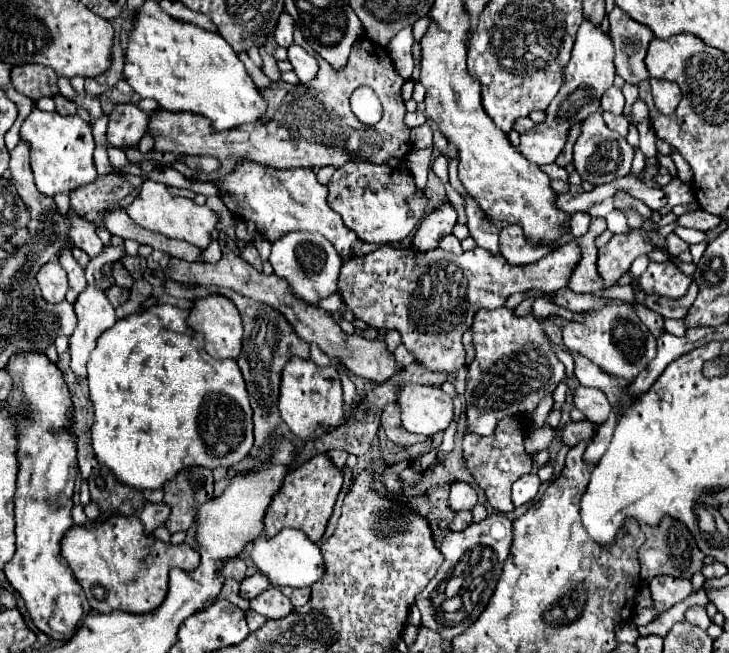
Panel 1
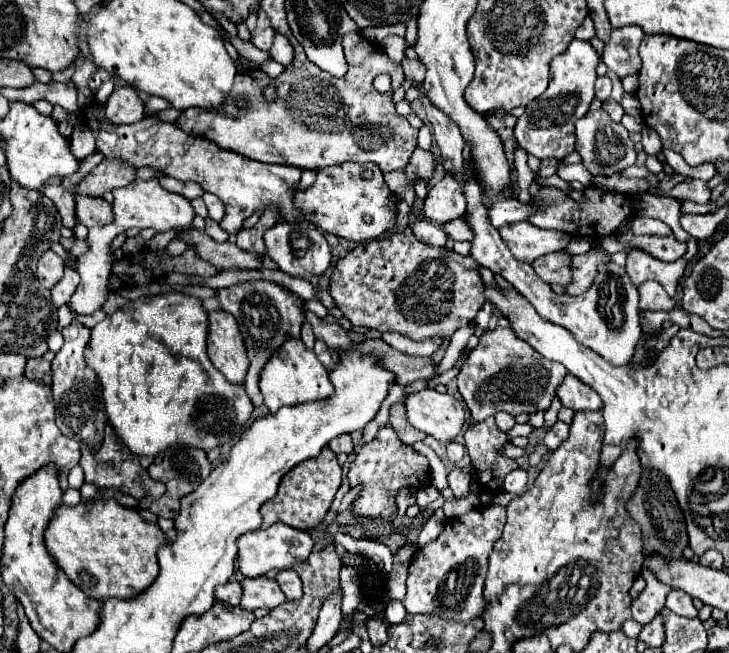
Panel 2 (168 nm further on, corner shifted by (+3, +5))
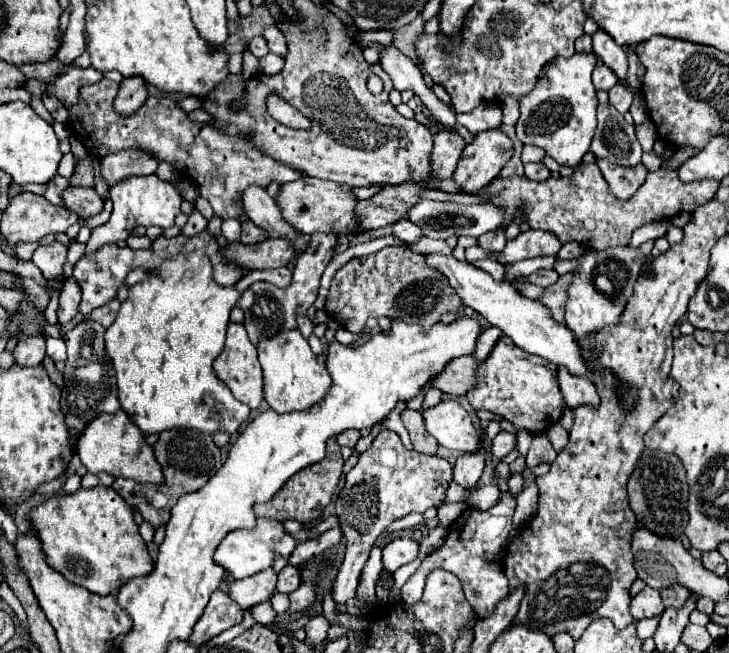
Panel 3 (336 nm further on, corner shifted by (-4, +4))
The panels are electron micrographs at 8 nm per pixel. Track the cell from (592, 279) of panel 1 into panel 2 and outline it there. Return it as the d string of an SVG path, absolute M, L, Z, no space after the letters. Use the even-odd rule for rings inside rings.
M566 252L546 254L544 258L538 258L532 264L532 268L548 284L568 286L570 280L572 280L572 274L570 274L570 256Z

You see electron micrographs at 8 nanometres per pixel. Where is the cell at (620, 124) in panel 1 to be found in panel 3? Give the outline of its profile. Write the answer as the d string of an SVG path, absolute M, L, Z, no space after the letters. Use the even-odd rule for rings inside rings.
M619 81L619 83L609 91L609 101L611 101L611 105L613 105L619 113L627 113L629 107L631 107L633 95L631 95L631 91L627 91L625 85Z

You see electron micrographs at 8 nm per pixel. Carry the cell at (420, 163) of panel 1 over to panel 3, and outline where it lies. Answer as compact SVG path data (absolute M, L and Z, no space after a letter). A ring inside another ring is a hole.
M391 245L367 257L347 261L331 279L325 309L351 333L361 333L369 317L415 323L429 331L439 323L441 315L461 313L463 301L447 283L447 277L425 263L423 253L411 251L407 245Z

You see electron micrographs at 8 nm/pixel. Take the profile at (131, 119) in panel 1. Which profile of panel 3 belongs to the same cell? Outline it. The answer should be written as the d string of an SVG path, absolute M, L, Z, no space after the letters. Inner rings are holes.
M127 77L123 79L119 93L115 97L115 111L121 115L133 115L137 113L137 109L143 107L145 99L147 99L147 87L143 79Z

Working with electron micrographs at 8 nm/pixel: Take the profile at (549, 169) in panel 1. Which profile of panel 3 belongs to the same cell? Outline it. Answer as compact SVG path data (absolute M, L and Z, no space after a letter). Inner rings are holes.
M525 145L525 147L523 147L523 155L521 155L521 159L523 159L523 163L543 163L545 153L543 153L541 149L537 149L537 147L529 147L529 145Z

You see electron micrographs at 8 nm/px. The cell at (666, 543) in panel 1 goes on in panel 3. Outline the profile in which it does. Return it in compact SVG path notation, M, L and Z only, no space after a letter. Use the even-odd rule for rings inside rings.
M645 449L635 471L629 477L627 493L629 493L631 509L637 515L641 527L667 539L681 539L685 535L685 527L689 523L689 513L687 513L689 487L679 457Z

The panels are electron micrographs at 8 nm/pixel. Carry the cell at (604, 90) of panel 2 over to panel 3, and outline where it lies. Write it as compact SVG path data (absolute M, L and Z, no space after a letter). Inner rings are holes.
M599 63L599 65L595 67L595 71L593 71L593 85L595 85L597 89L609 91L609 89L615 85L615 81L617 81L617 77L615 77L615 73L613 73L607 65Z

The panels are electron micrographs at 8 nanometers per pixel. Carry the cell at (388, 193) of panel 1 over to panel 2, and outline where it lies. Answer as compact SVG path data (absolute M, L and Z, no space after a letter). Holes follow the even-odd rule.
M346 162L316 172L316 180L306 190L294 194L296 210L302 210L306 222L314 224L326 234L334 234L354 242L368 242L388 234L396 224L396 202L394 194L382 180L380 168L372 162L356 164Z

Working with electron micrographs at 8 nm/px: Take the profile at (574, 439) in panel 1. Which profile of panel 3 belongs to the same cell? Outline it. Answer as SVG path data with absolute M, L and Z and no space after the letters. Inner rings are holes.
M555 423L551 429L547 429L547 435L549 435L549 441L555 451L561 451L569 441L569 433L559 423Z

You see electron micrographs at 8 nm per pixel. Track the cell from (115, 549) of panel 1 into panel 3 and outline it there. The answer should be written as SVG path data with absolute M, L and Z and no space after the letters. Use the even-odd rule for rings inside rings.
M113 487L79 489L73 495L53 495L31 511L31 521L51 567L61 571L67 581L95 591L95 595L115 595L127 581L149 575L155 569L133 519L133 509Z

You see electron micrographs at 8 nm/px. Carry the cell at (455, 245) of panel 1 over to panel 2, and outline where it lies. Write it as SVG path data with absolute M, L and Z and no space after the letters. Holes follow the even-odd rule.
M416 220L416 222L412 222L410 228L412 228L412 234L416 234L416 238L424 244L430 244L430 246L446 246L448 244L448 236L430 222Z

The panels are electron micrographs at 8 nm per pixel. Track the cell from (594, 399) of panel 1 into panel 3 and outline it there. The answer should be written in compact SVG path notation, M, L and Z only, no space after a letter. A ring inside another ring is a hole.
M559 369L559 387L561 395L565 399L565 405L575 409L579 405L589 405L589 407L599 407L599 393L597 387L583 377L571 375L567 369Z

